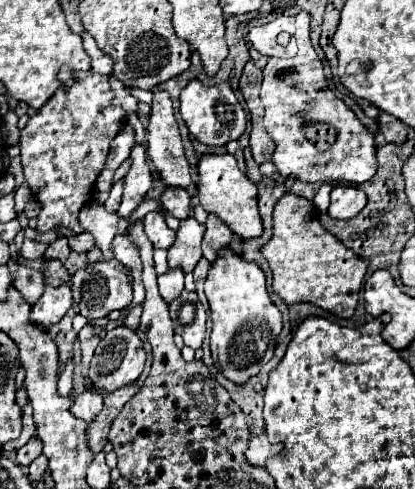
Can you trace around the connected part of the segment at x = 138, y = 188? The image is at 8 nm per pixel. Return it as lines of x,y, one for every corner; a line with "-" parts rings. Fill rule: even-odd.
134,145
132,153
132,167
124,177
124,197
120,203
120,209
116,212
118,217
130,219
132,213
140,207
140,203
144,201
150,185
152,185
152,171
146,163
146,149
144,145

